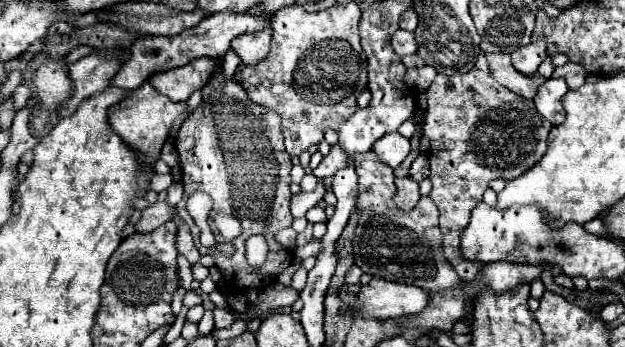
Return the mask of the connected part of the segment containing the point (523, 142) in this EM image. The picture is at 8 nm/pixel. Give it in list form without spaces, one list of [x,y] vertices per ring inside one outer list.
[[[479,54],[475,66],[467,74],[437,74],[427,96],[429,106],[425,112],[423,134],[431,140],[429,180],[433,188],[429,198],[441,214],[439,226],[443,232],[443,250],[459,278],[471,282],[483,272],[483,262],[465,260],[459,246],[471,210],[483,200],[483,192],[491,180],[513,180],[543,158],[551,124],[545,118],[539,118],[531,100],[517,96],[491,78],[485,54]]]

